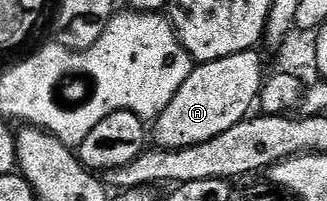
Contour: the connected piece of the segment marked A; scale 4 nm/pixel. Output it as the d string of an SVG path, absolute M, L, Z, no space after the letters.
M247 50L222 60L199 63L190 72L186 84L178 88L174 100L166 104L166 112L154 120L155 145L166 150L190 148L214 140L214 136L226 132L226 128L234 128L234 124L249 117L257 105L260 86L266 77L264 62L258 55L256 50Z

